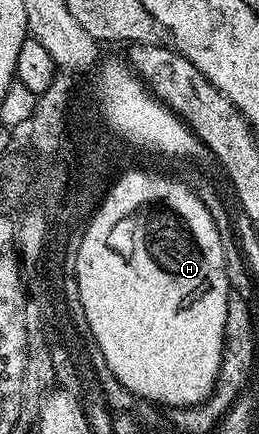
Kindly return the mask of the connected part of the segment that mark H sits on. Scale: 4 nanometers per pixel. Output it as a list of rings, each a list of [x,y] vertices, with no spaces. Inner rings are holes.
[[[119,174],[105,195],[100,209],[100,217],[95,217],[92,229],[84,236],[84,249],[78,251],[78,285],[74,289],[79,297],[78,309],[96,340],[99,356],[105,356],[110,367],[116,369],[119,377],[124,377],[134,391],[148,393],[150,399],[196,401],[202,399],[207,385],[212,385],[212,373],[224,357],[224,241],[220,238],[217,218],[200,200],[195,188],[183,185],[180,179],[170,183],[157,183],[156,177],[126,177]]]

